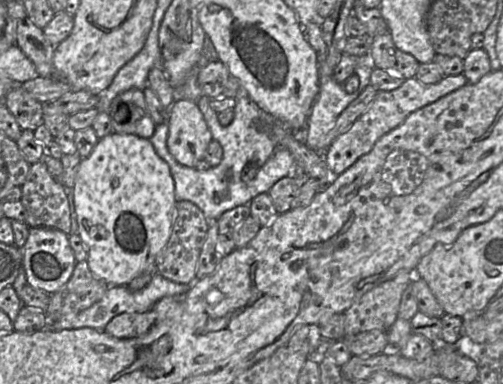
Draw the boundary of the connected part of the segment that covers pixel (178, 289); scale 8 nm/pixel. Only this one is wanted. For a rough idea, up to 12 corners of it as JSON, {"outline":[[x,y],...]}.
{"outline":[[154,272],[141,290],[110,285],[88,309],[49,321],[52,330],[104,330],[115,316],[143,313],[190,285]]}

